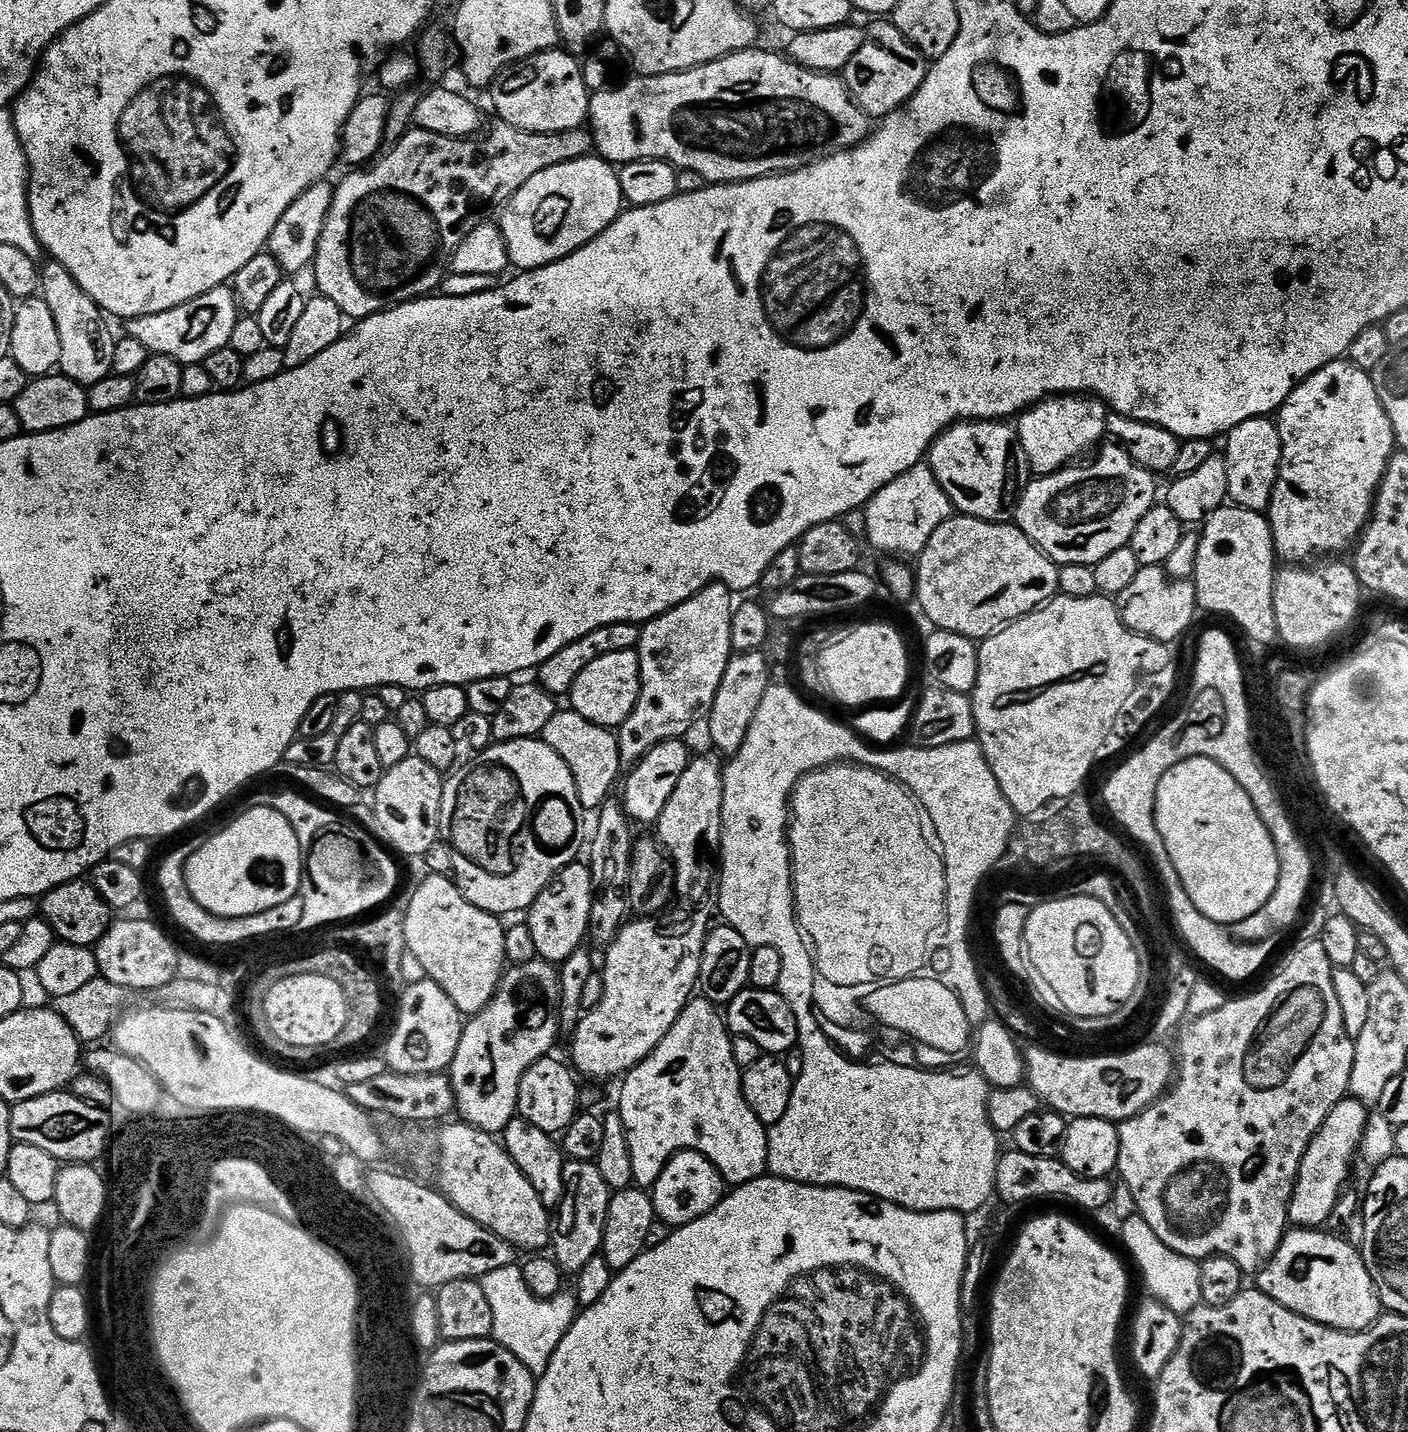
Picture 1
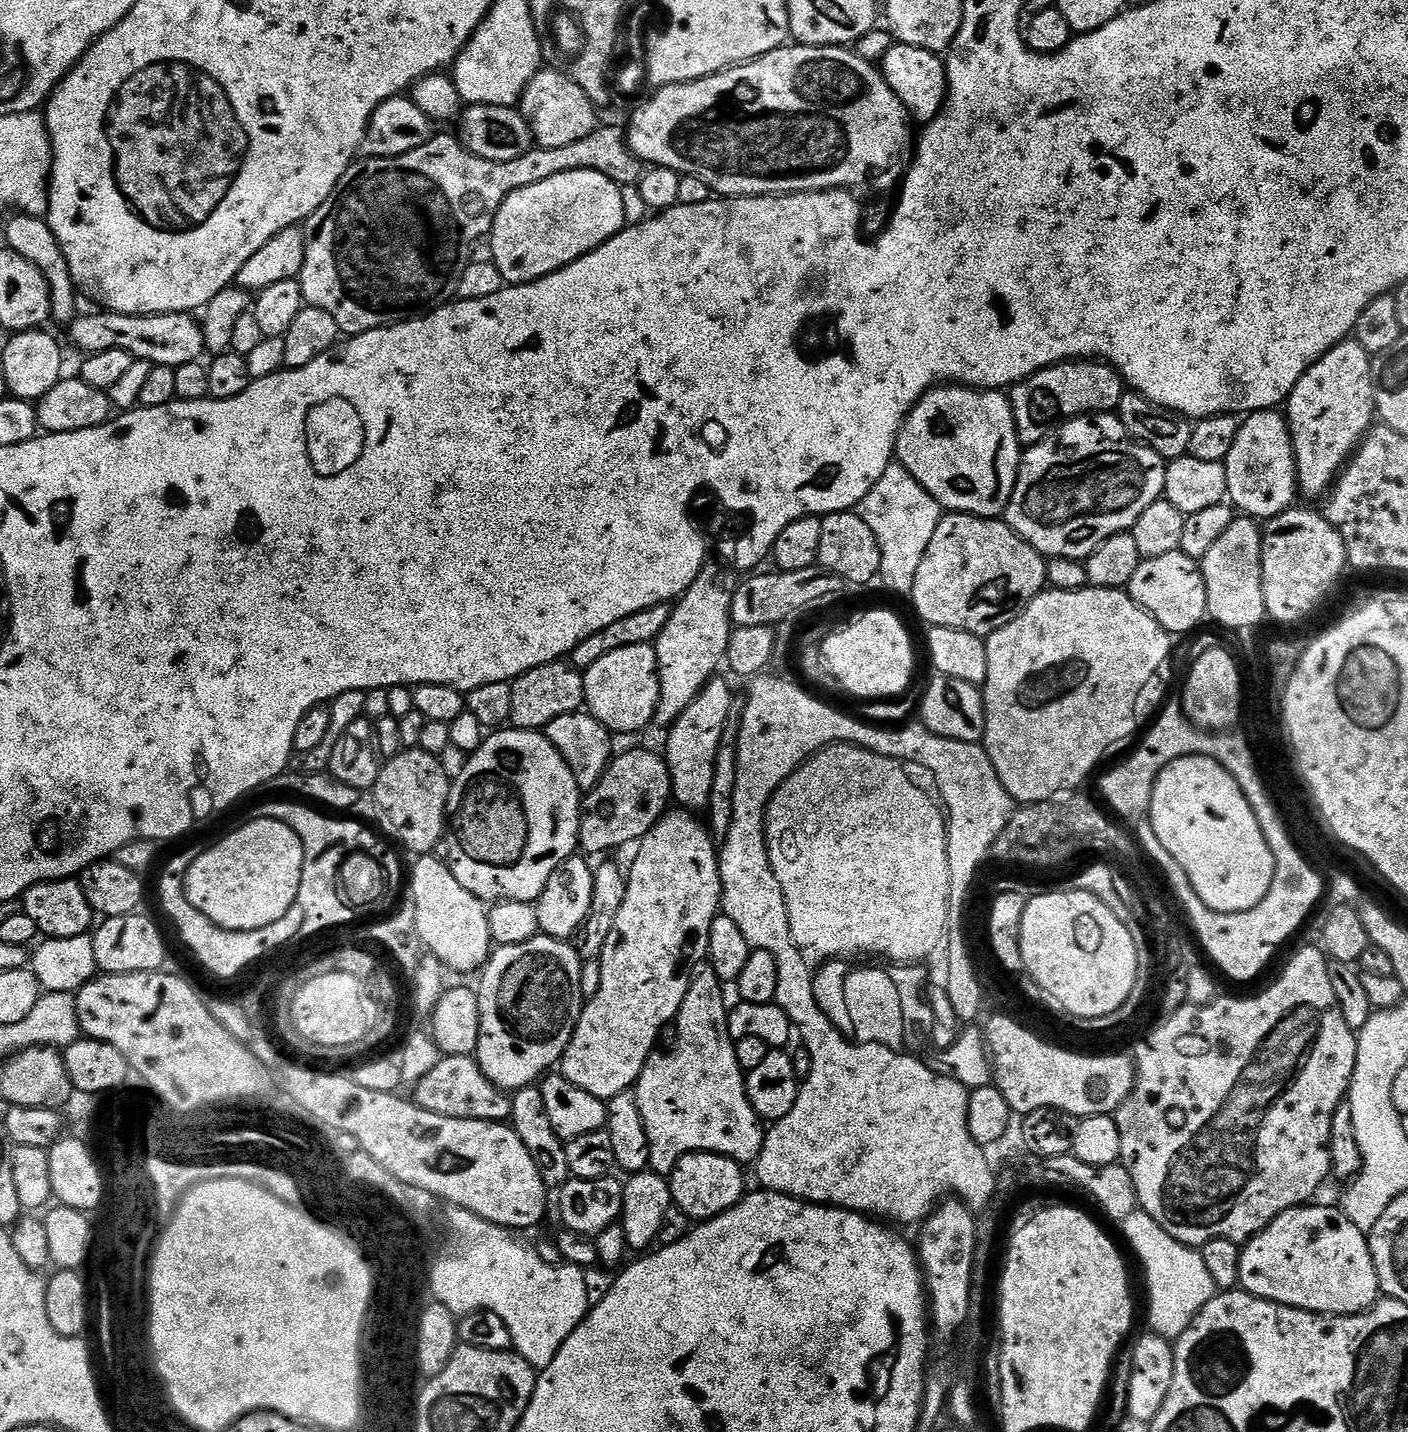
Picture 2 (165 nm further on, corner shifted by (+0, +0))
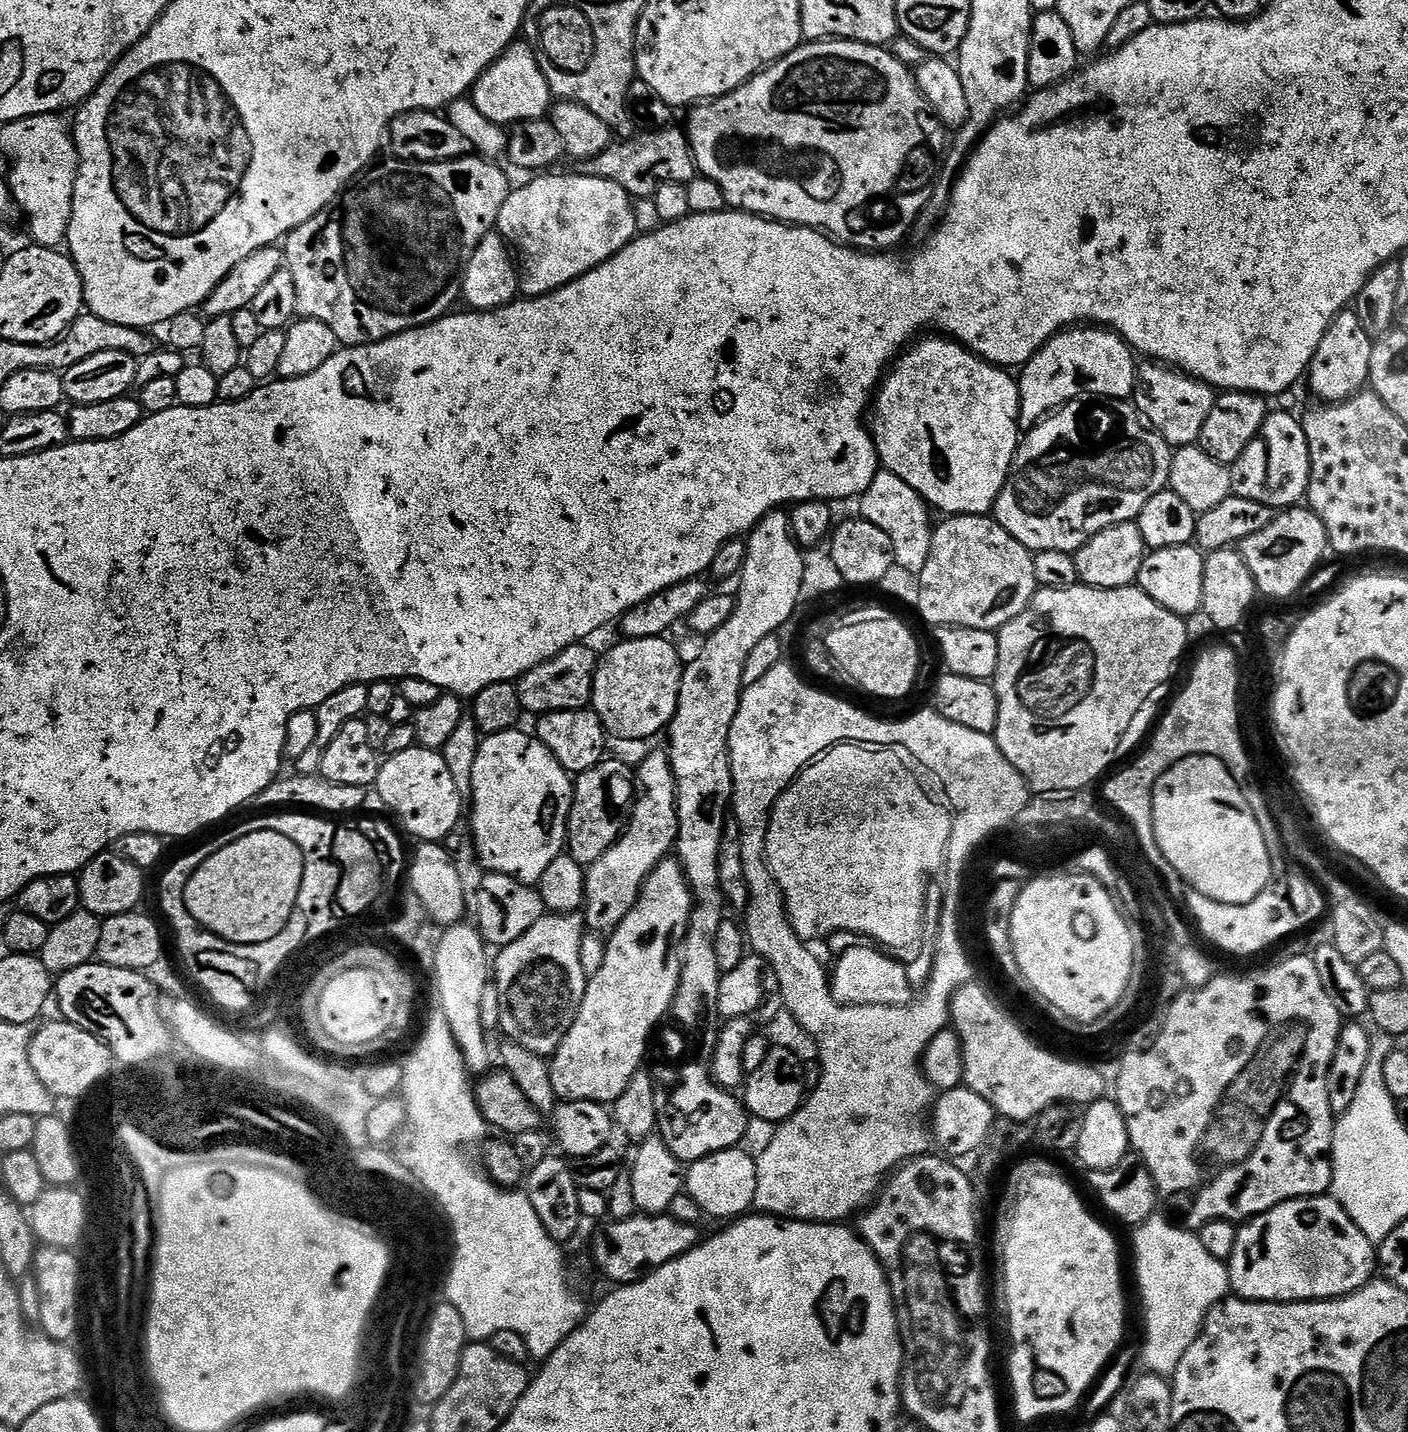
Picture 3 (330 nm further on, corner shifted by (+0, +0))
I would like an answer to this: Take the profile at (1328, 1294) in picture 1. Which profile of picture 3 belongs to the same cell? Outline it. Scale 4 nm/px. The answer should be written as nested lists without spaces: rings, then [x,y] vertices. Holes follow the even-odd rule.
[[[1331,1195],[1303,1196],[1300,1200],[1287,1200],[1270,1211],[1254,1216],[1251,1220],[1239,1225],[1240,1233],[1238,1242],[1234,1242],[1234,1254],[1228,1259],[1228,1283],[1231,1291],[1242,1300],[1259,1300],[1266,1304],[1295,1304],[1297,1300],[1335,1300],[1337,1296],[1348,1296],[1351,1292],[1357,1292],[1363,1284],[1373,1279],[1378,1268],[1378,1252],[1371,1240],[1358,1230],[1358,1226],[1346,1214],[1346,1210]]]

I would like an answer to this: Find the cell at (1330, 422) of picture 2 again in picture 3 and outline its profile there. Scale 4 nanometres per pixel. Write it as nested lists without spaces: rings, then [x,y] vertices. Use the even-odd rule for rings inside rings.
[[[1345,310],[1339,312],[1334,318],[1332,325],[1326,330],[1322,342],[1318,342],[1318,350],[1314,350],[1312,364],[1306,373],[1307,383],[1312,383],[1312,388],[1317,392],[1320,398],[1347,398],[1355,396],[1356,393],[1365,391],[1369,383],[1368,375],[1370,374],[1370,358],[1372,357],[1372,345],[1374,338],[1362,326],[1362,318],[1354,310]]]

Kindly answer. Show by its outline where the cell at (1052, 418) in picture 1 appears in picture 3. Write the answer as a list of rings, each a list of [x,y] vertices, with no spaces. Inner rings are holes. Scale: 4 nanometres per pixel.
[[[1073,326],[1057,332],[1019,369],[1021,429],[1033,428],[1056,409],[1085,396],[1128,400],[1136,385],[1137,363],[1133,348],[1107,326]]]

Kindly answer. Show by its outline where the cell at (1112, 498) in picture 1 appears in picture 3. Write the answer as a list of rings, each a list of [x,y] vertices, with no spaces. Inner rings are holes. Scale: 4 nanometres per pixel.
[[[1085,396],[1079,400],[1072,400],[1023,433],[1020,446],[1016,449],[1016,457],[1012,463],[1008,480],[996,499],[994,519],[1011,536],[1018,538],[1018,542],[1022,542],[1022,546],[1026,546],[1028,551],[1033,554],[1042,550],[1062,550],[1075,554],[1094,534],[1098,534],[1098,530],[1106,530],[1106,526],[1114,526],[1127,520],[1135,521],[1136,517],[1140,515],[1142,506],[1146,506],[1146,502],[1150,502],[1150,498],[1154,498],[1154,494],[1169,487],[1168,475],[1172,465],[1172,454],[1173,449],[1170,445],[1152,429],[1151,424],[1145,421],[1139,410],[1136,409],[1136,405],[1128,400],[1109,400],[1102,396]]]

